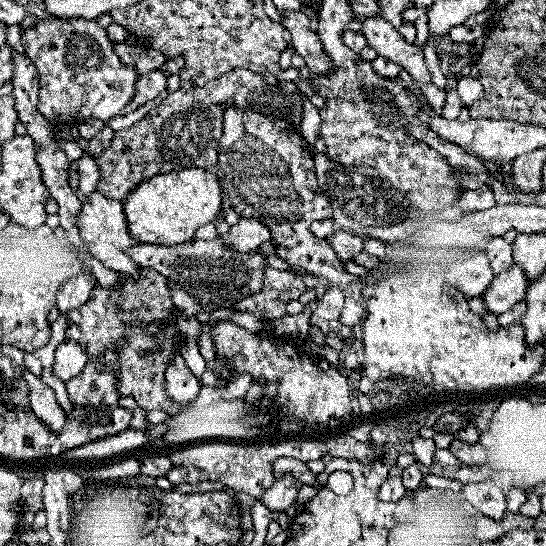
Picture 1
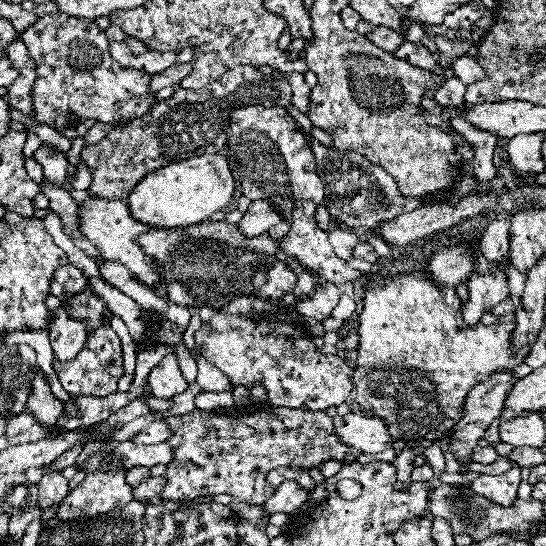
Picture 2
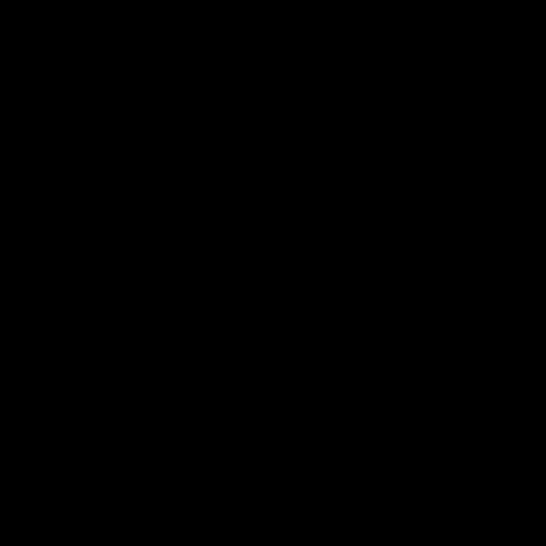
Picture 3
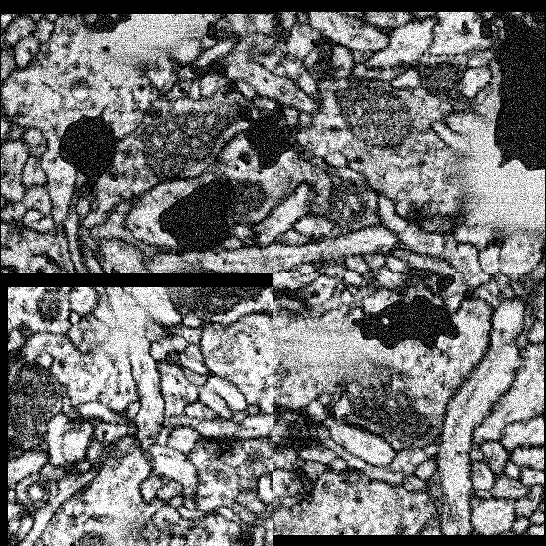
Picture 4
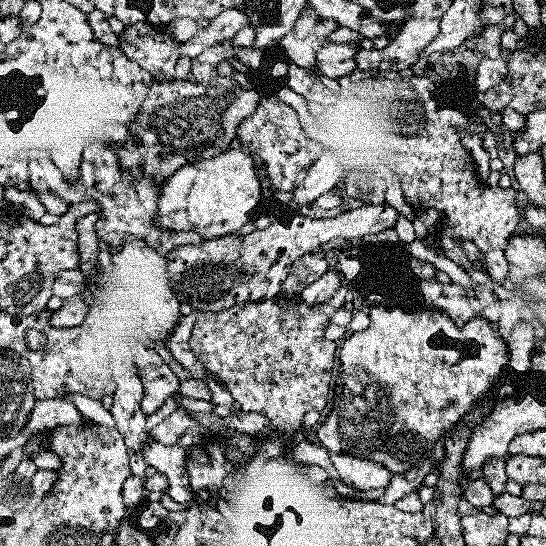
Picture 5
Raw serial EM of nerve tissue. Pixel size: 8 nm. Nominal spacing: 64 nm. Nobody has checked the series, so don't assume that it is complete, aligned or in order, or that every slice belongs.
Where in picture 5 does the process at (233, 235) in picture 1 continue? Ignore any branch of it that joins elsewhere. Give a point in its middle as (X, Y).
(324, 175)

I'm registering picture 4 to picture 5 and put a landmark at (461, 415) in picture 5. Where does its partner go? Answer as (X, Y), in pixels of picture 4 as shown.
(457, 402)

